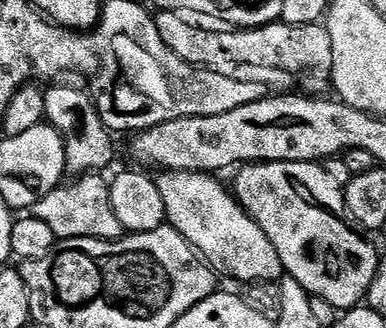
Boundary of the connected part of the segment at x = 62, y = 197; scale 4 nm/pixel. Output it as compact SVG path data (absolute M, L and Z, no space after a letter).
M99 173L82 174L72 185L61 183L49 195L45 195L34 207L33 215L41 219L41 223L49 223L53 235L57 239L68 241L78 237L95 237L99 241L117 241L125 231L113 215L111 203L111 187L108 178Z

